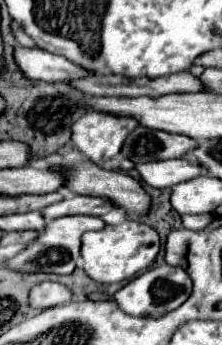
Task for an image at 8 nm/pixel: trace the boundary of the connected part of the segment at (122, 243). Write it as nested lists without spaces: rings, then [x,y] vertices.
[[[125,220],[117,226],[105,226],[99,232],[87,232],[83,236],[81,256],[83,256],[83,270],[89,278],[99,284],[115,284],[123,280],[135,278],[139,272],[149,268],[161,250],[159,234],[139,220]]]

